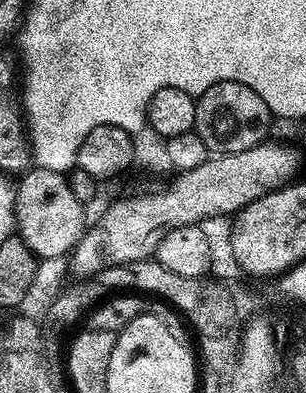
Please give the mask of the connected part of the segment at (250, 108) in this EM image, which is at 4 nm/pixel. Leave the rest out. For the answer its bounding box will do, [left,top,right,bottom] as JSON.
[193,81,271,154]

